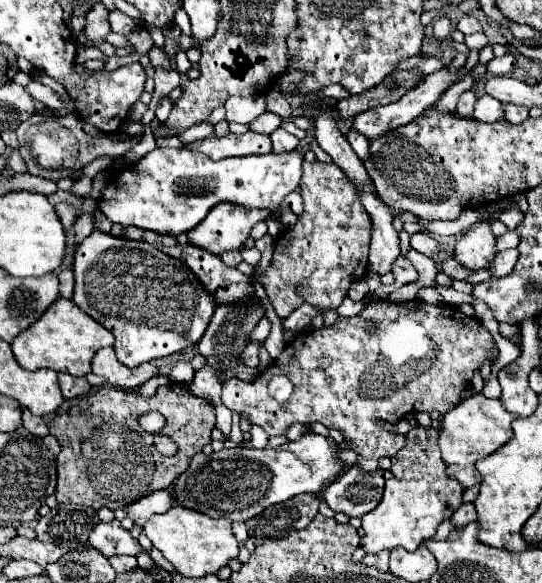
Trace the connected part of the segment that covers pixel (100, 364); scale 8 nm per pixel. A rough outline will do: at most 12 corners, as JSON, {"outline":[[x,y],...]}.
{"outline":[[113,348],[93,356],[93,374],[111,386],[137,388],[159,374],[151,362],[133,370],[117,360]]}

